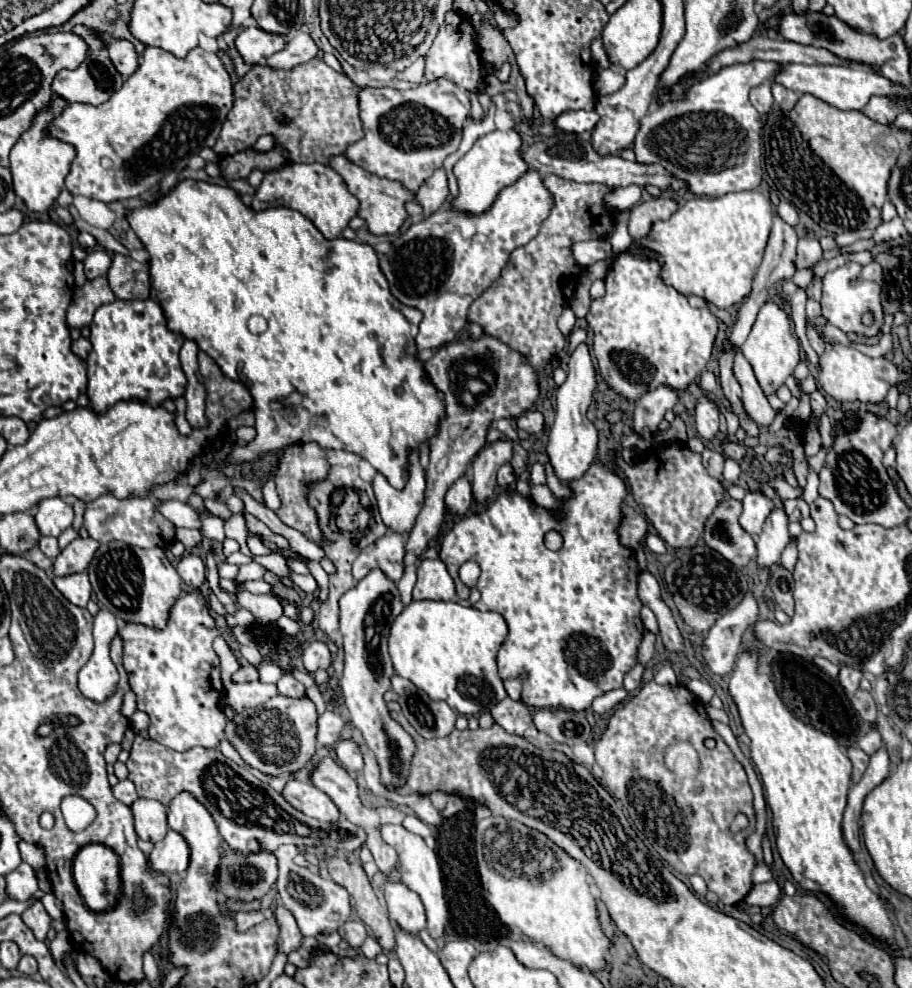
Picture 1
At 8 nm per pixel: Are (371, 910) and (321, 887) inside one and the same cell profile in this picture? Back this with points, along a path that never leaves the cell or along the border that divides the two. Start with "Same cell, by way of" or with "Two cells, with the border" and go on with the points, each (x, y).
Two cells, with the border (328, 877), (333, 882), (337, 882), (340, 886), (346, 888), (352, 899), (353, 912)

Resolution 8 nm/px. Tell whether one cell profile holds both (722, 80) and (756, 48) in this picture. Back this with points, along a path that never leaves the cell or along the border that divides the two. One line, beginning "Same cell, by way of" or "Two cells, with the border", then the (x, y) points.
Two cells, with the border (705, 75), (715, 74), (716, 72), (718, 72), (718, 70), (722, 69), (722, 66), (751, 62), (755, 59), (779, 62), (781, 65)

